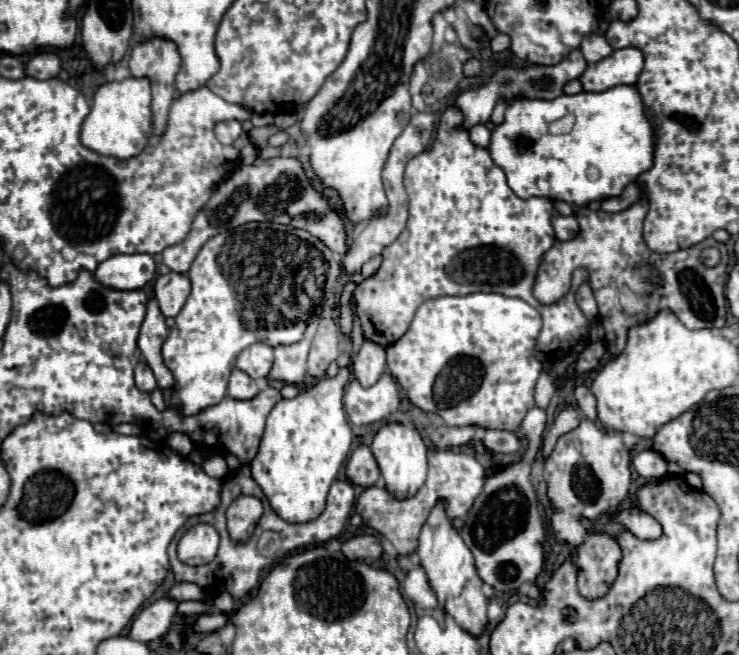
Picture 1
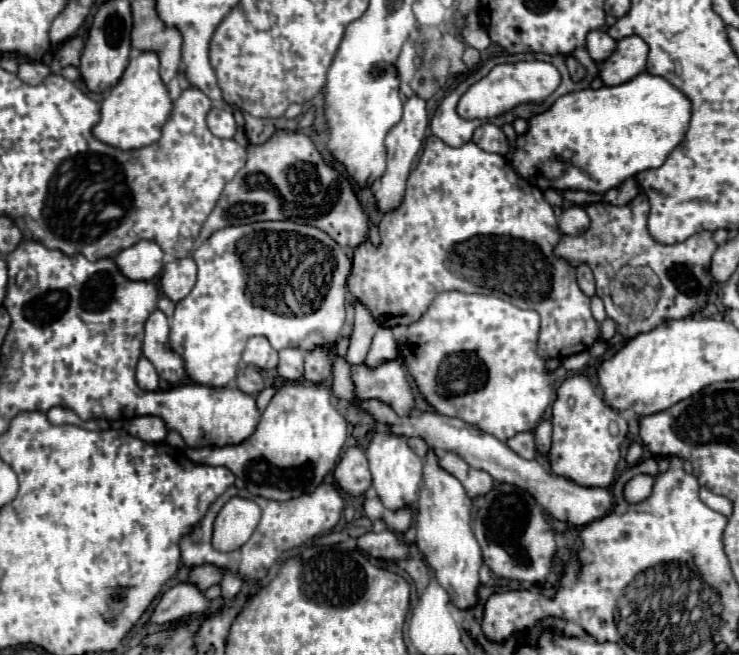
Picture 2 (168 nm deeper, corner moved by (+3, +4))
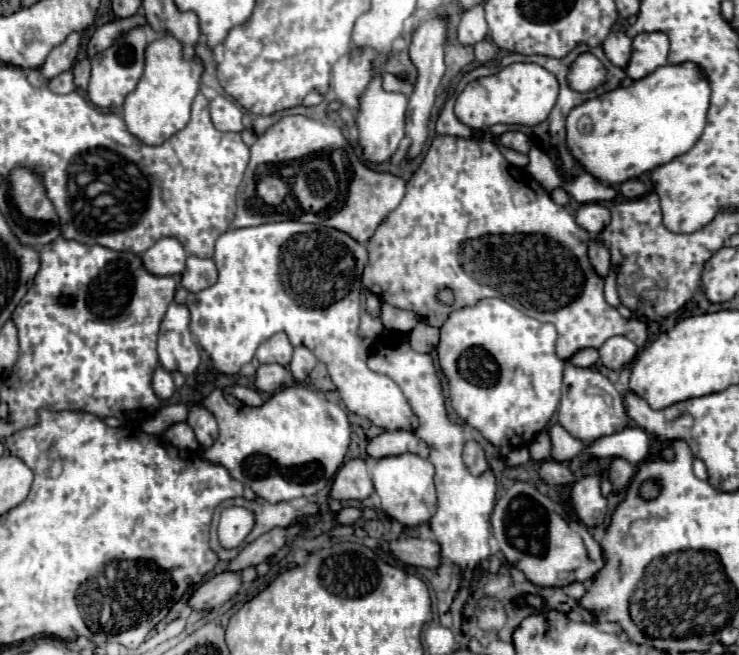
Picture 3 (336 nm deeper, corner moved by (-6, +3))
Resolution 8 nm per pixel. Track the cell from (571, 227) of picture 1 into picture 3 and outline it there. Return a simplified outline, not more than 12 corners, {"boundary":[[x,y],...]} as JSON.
{"boundary":[[580,205],[576,223],[598,235],[610,223],[608,207]]}

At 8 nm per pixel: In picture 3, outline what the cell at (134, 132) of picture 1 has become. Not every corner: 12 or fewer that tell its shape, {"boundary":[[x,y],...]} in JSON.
{"boundary":[[172,35],[146,47],[122,105],[126,129],[162,145],[190,119],[202,65]]}

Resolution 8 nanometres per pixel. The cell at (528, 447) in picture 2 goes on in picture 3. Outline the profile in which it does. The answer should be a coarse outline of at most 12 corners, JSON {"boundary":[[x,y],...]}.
{"boundary":[[542,461],[540,477],[548,485],[574,483],[572,471],[552,461]]}

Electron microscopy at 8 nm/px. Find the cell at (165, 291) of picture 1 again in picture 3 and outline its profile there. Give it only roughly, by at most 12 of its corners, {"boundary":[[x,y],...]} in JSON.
{"boundary":[[190,255],[180,285],[202,291],[216,281],[212,259]]}

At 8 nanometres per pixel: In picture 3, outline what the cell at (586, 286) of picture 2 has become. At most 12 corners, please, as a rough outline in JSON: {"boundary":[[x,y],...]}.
{"boundary":[[590,241],[588,257],[598,277],[610,271],[610,253]]}

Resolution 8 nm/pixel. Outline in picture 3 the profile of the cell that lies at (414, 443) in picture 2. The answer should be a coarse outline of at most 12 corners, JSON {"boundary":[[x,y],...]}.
{"boundary":[[388,431],[368,445],[370,457],[416,453],[428,445],[408,431]]}

